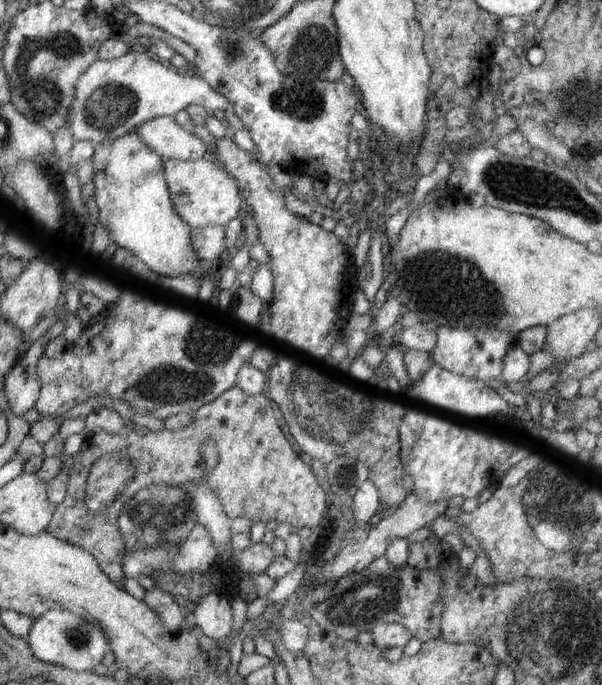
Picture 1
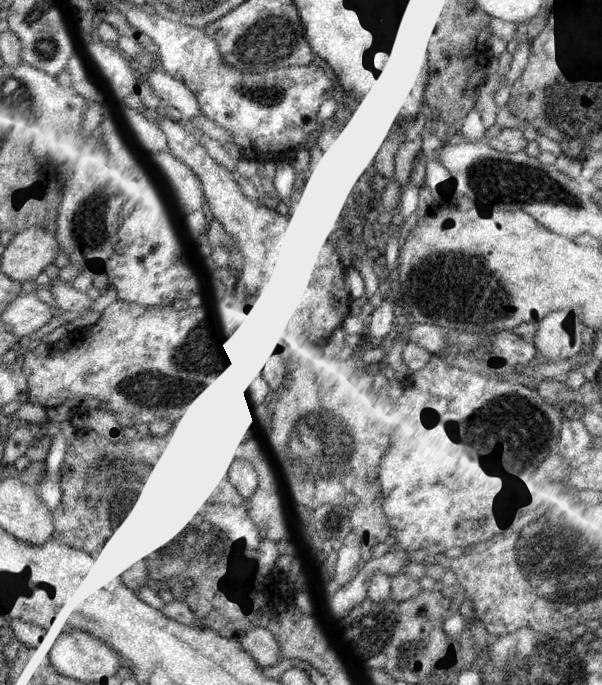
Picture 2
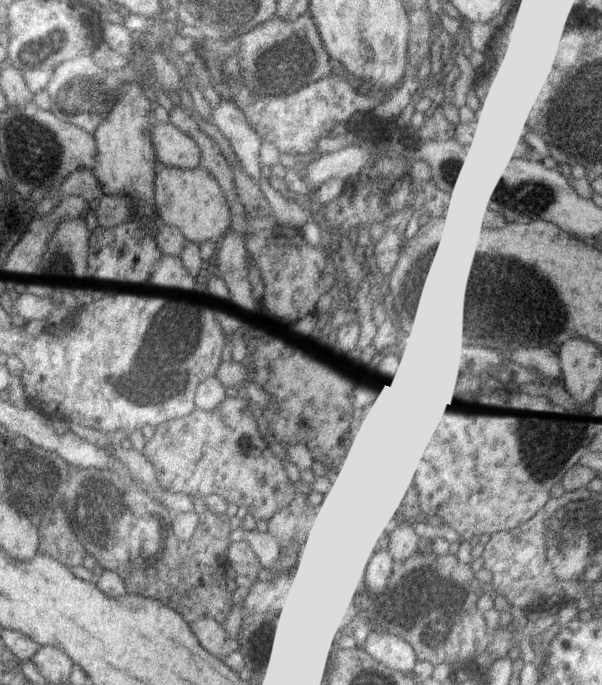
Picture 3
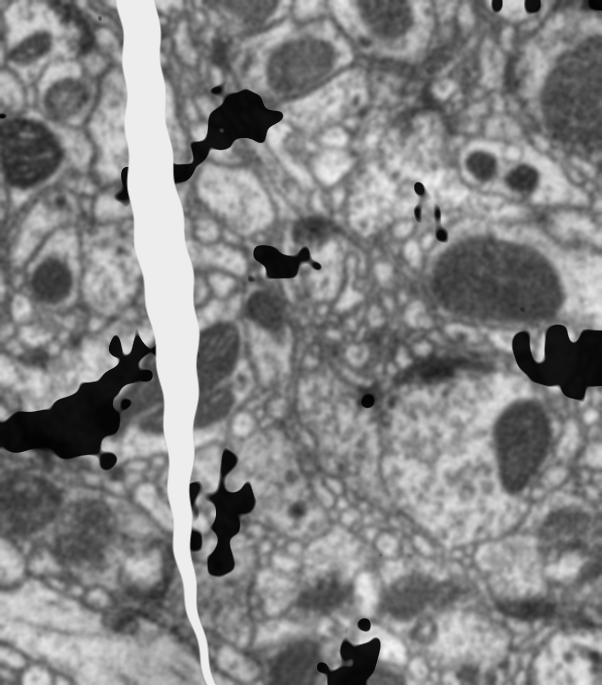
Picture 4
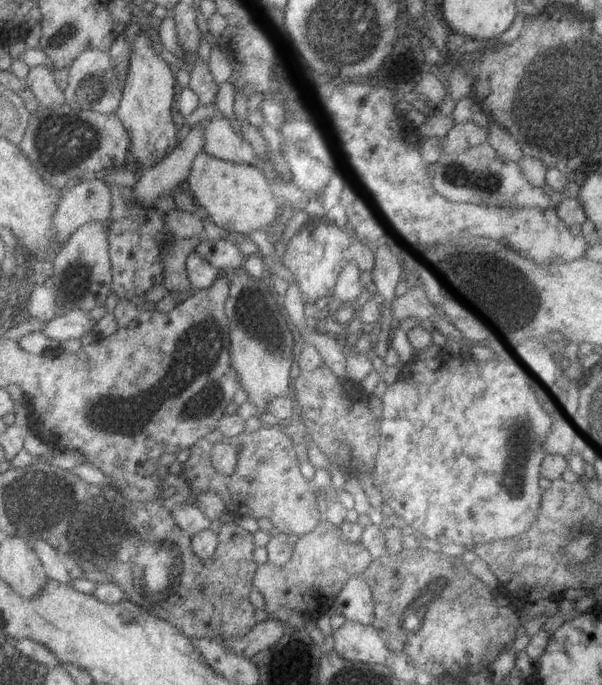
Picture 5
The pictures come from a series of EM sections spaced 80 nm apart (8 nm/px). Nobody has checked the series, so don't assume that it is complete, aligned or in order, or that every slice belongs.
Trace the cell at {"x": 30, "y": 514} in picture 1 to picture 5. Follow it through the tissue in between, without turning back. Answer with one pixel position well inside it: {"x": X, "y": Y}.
{"x": 17, "y": 563}

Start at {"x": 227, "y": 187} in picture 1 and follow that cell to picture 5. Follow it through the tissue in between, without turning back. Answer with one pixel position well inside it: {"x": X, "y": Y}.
{"x": 237, "y": 197}

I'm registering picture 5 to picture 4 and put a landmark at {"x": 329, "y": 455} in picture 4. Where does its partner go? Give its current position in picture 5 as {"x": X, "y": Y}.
{"x": 326, "y": 450}

